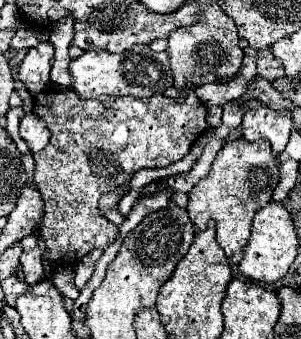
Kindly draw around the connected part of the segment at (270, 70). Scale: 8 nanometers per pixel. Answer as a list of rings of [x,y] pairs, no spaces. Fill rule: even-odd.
[[[268,48],[258,50],[258,76],[264,76],[268,82],[284,78],[284,68],[280,68],[282,64],[270,54]]]

